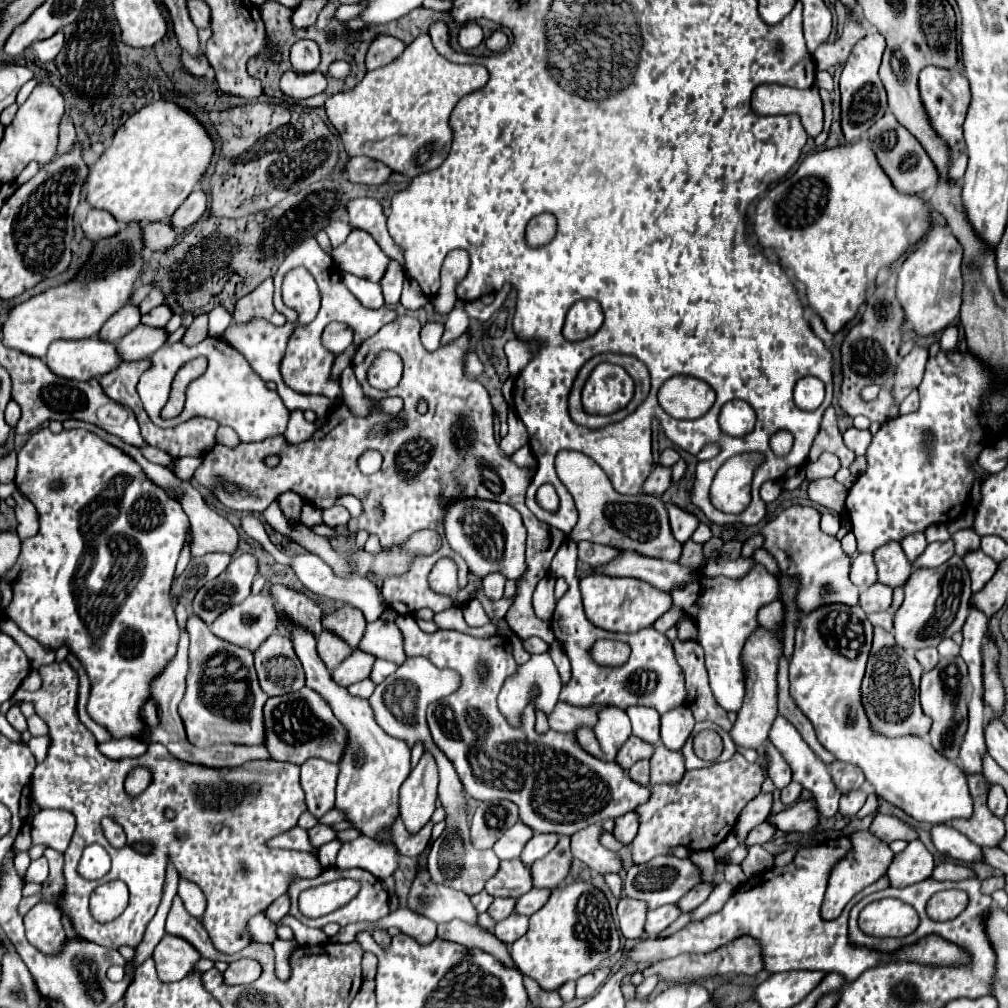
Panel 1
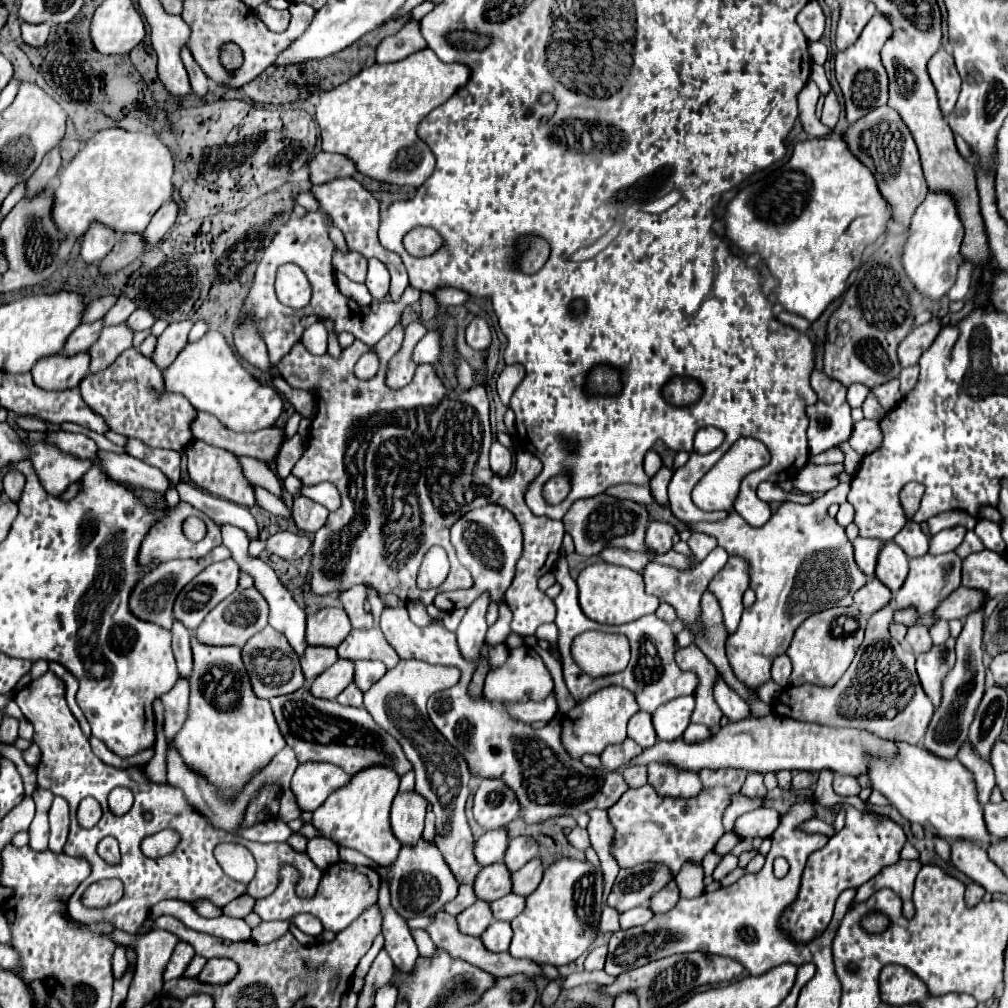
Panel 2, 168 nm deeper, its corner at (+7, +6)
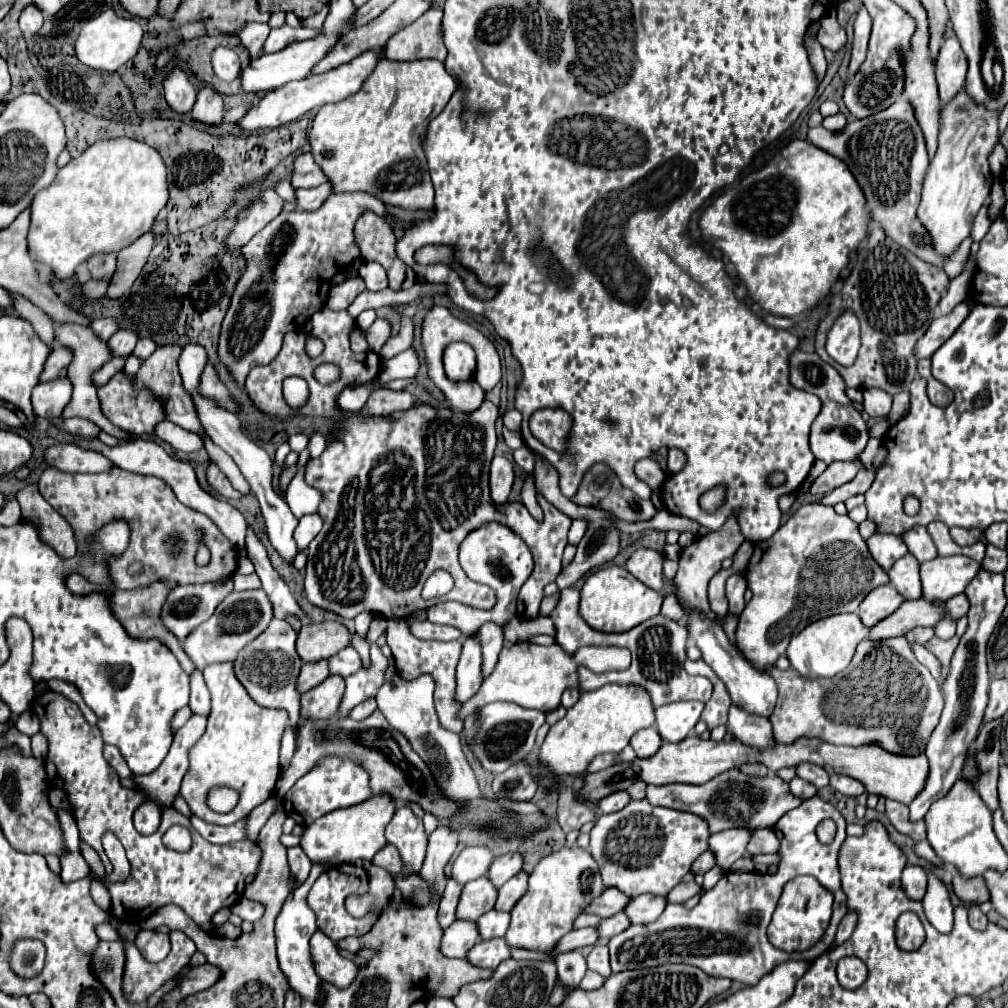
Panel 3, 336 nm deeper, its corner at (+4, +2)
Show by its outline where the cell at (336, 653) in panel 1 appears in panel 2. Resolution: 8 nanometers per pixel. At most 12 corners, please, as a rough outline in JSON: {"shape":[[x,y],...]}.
{"shape":[[306,647],[300,661],[308,685],[338,661],[332,647]]}

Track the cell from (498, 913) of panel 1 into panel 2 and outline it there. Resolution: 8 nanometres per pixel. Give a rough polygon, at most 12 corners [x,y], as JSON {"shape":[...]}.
{"shape":[[490,903],[456,915],[460,933],[480,937],[492,923]]}

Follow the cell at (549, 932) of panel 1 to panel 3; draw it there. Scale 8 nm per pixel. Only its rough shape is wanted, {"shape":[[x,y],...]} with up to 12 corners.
{"shape":[[591,853],[543,857],[511,909],[513,949],[551,953],[605,891]]}

